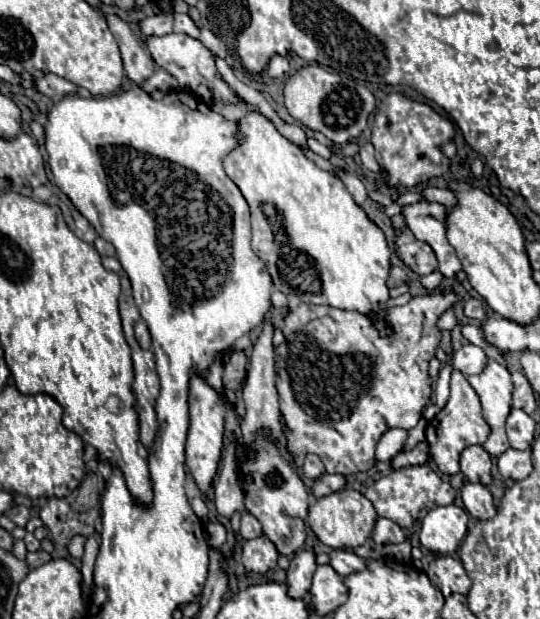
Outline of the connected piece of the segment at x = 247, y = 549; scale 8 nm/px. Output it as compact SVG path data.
M264 535L246 541L242 547L242 565L246 567L246 571L266 573L276 567L276 561L278 561L278 551L274 543Z

